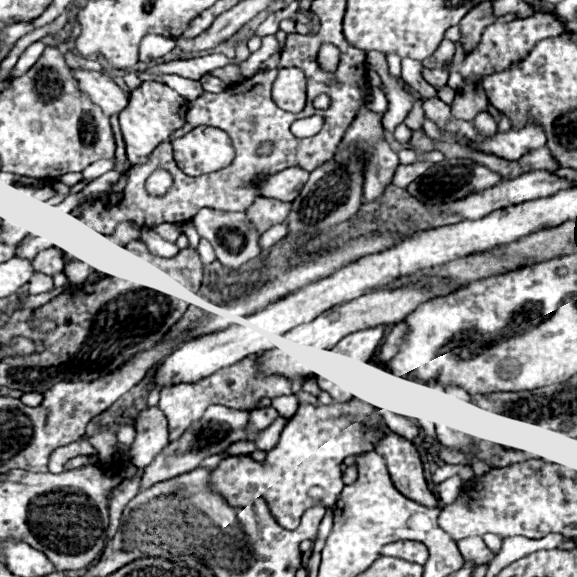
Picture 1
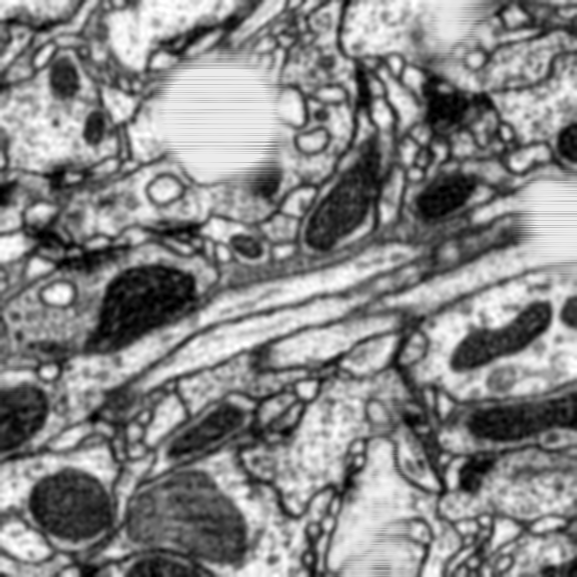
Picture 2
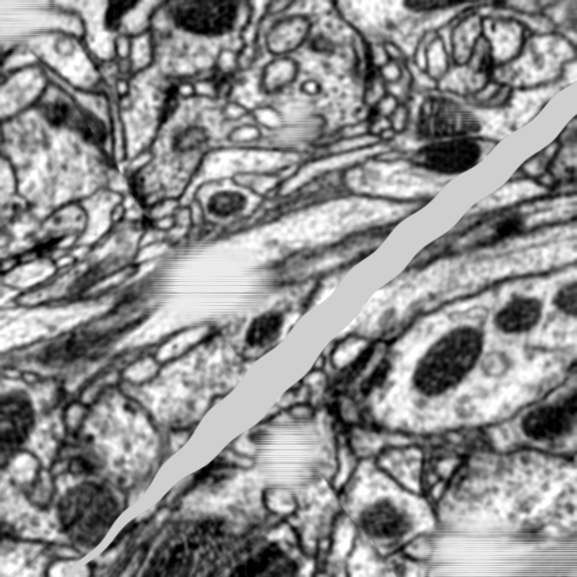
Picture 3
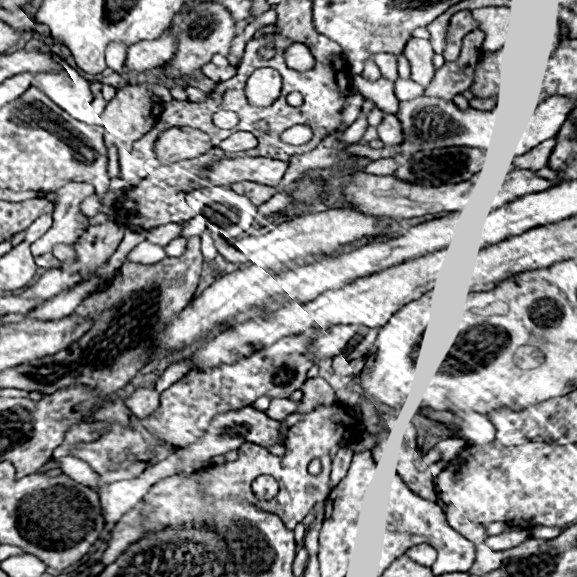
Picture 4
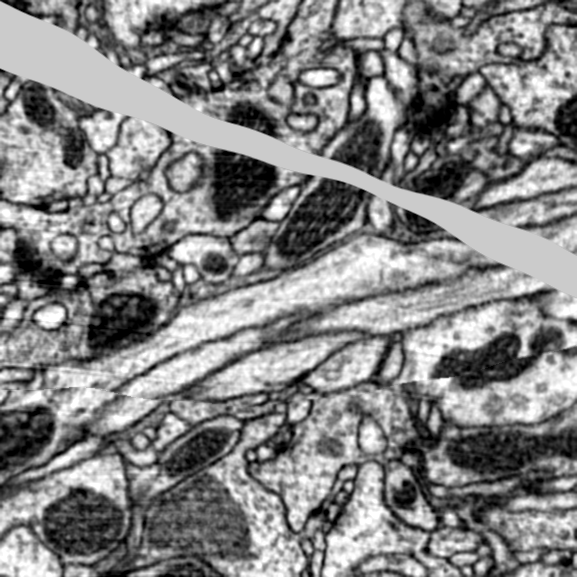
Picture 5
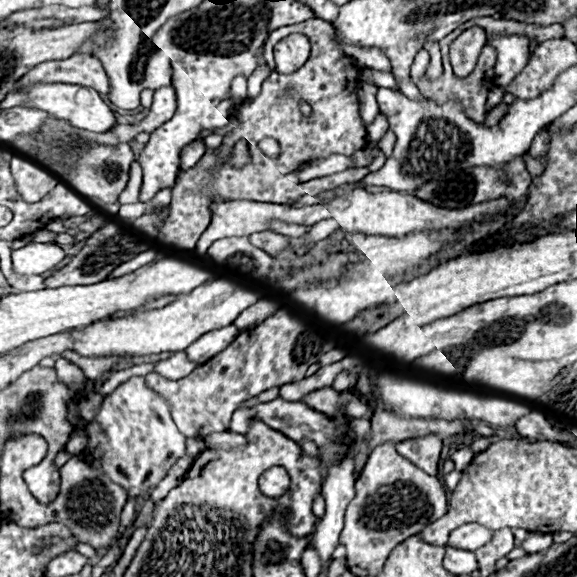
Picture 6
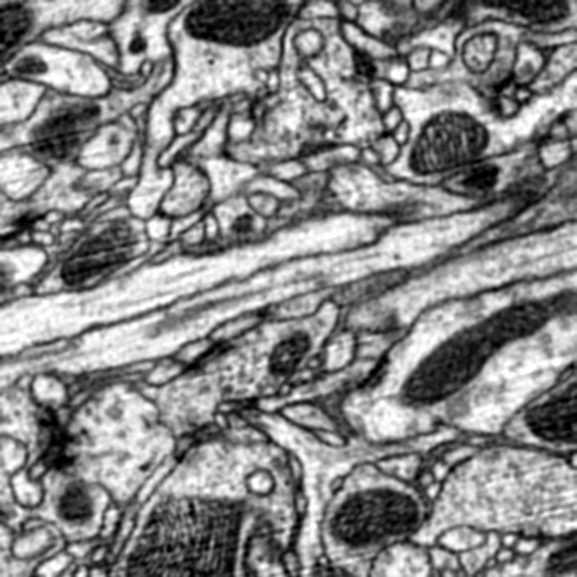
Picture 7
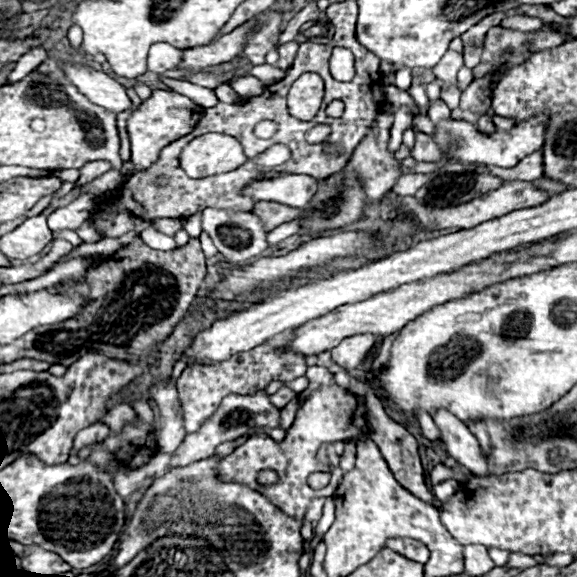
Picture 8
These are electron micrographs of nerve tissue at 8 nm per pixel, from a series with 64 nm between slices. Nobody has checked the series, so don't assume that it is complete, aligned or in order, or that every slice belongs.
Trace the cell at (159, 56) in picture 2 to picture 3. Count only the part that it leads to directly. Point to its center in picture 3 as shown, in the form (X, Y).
(122, 44)

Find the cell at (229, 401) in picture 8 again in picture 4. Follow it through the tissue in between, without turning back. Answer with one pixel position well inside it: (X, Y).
(249, 425)

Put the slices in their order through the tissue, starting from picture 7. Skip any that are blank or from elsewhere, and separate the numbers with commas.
7, 6, 3, 4, 8, 1, 2, 5

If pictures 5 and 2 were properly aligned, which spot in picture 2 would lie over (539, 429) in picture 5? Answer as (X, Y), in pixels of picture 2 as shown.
(545, 399)

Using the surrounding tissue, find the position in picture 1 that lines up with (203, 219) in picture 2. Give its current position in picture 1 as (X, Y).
(192, 213)

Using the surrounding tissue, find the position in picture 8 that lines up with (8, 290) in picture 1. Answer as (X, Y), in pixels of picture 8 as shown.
(29, 251)

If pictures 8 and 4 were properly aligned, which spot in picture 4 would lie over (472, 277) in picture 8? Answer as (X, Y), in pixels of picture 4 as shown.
(490, 264)

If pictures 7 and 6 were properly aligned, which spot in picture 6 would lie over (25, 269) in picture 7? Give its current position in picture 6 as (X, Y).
(41, 264)

